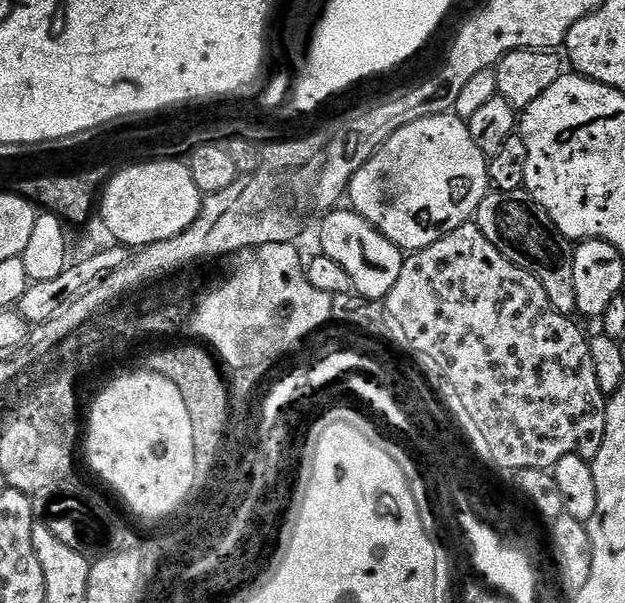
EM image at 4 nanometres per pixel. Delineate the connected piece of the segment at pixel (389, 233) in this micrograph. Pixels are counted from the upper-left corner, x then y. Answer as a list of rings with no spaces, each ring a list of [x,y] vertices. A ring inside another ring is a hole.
[[[446,113],[403,125],[355,173],[347,203],[387,241],[412,253],[470,222],[490,191],[489,160],[471,141],[468,122]]]

